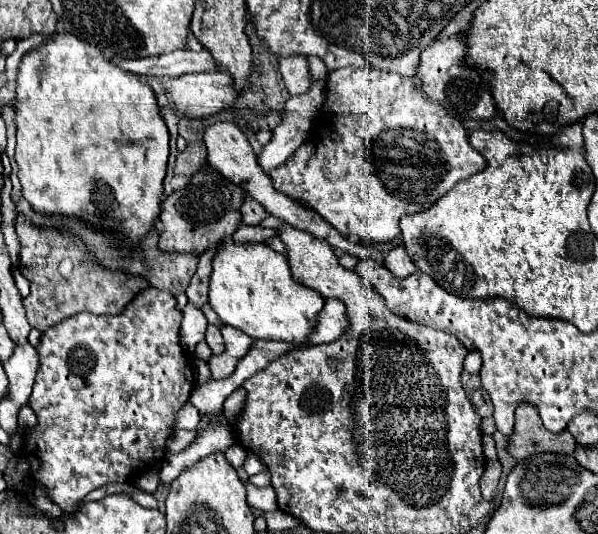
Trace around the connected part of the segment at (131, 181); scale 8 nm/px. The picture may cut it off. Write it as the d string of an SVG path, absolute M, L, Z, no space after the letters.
M66 33L66 35L54 35L52 41L42 45L40 49L30 51L24 55L20 63L20 73L16 79L16 165L18 165L18 179L22 185L22 197L32 205L36 213L44 215L64 215L64 217L80 217L88 227L104 233L112 233L118 239L120 249L128 253L142 251L142 241L152 231L158 215L160 215L160 203L164 197L164 177L166 177L166 161L168 161L168 129L160 117L160 109L156 105L154 91L140 83L140 79L128 71L122 71L114 63L102 57L100 49L94 45L88 45L80 41L78 37Z

